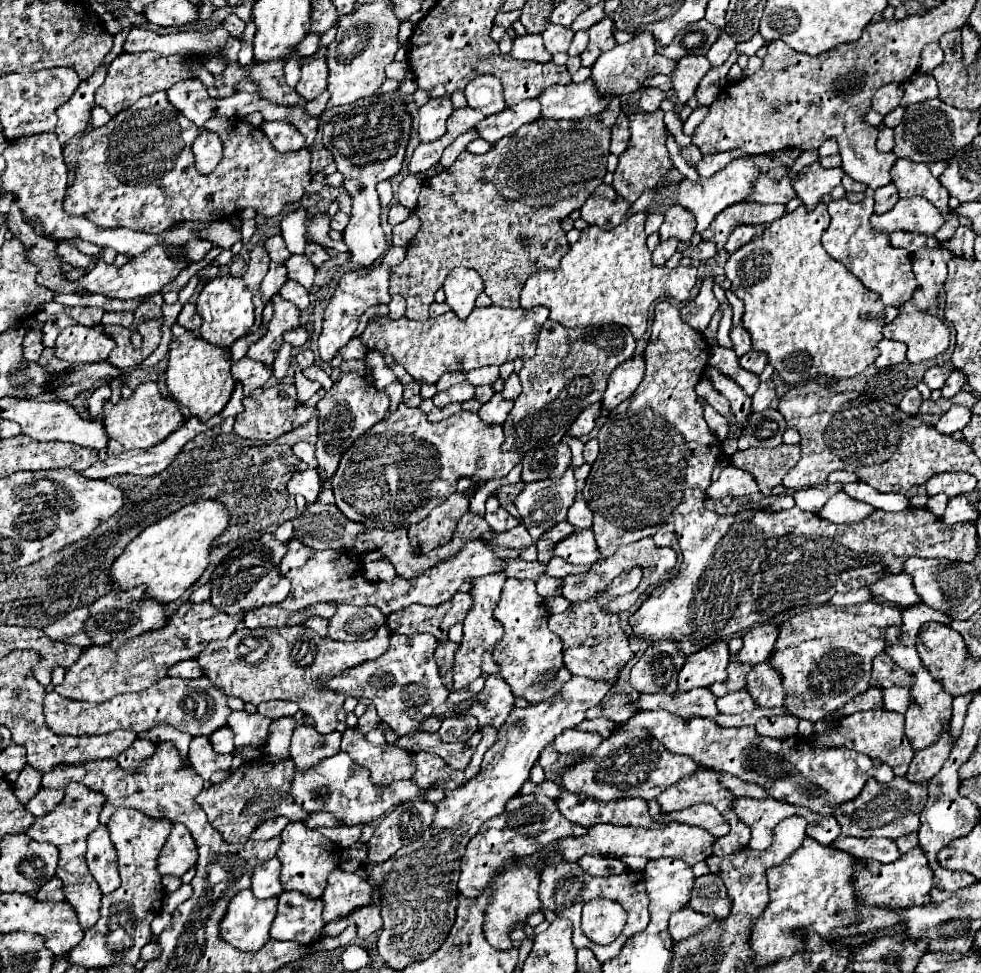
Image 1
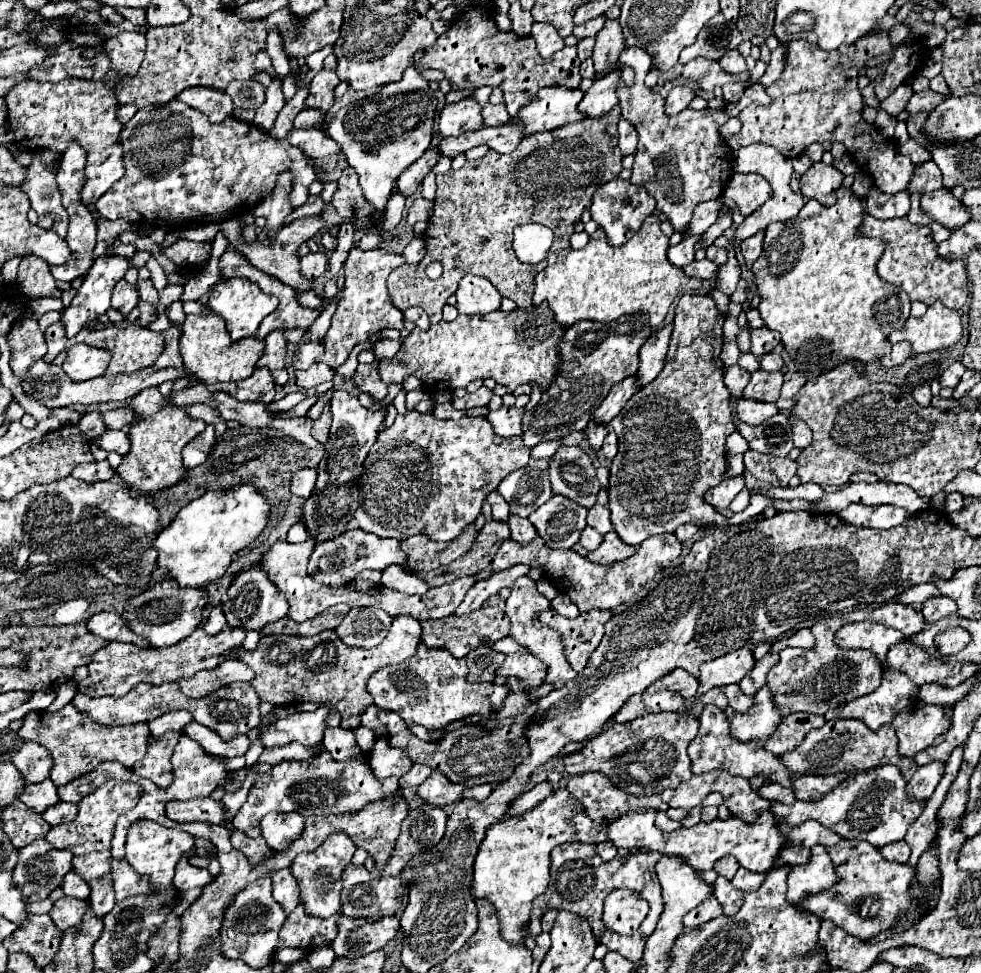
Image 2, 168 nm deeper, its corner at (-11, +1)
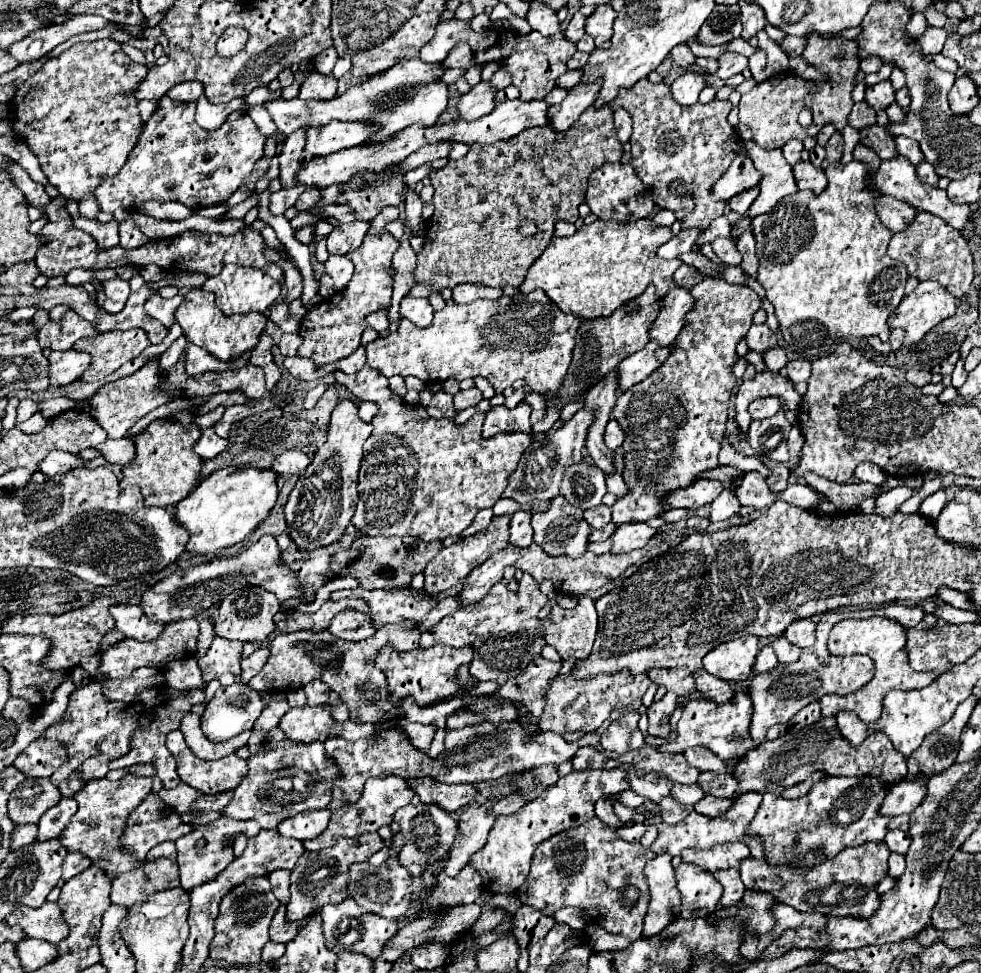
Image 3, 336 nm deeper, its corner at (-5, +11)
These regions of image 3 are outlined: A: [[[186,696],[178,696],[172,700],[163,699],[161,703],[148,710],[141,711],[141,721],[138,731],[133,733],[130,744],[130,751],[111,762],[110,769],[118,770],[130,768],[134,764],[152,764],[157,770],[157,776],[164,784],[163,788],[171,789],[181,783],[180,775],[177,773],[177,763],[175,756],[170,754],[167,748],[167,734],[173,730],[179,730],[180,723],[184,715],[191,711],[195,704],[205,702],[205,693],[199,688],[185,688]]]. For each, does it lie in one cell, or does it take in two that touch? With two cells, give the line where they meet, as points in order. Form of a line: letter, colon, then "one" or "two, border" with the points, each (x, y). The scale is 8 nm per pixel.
A: one

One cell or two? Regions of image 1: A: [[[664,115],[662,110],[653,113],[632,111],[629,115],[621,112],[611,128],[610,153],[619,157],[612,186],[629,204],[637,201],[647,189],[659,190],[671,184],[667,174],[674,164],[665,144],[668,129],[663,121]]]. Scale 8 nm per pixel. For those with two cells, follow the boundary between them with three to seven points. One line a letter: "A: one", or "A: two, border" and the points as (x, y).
A: two, border (628, 115), (628, 142), (624, 151), (618, 156)

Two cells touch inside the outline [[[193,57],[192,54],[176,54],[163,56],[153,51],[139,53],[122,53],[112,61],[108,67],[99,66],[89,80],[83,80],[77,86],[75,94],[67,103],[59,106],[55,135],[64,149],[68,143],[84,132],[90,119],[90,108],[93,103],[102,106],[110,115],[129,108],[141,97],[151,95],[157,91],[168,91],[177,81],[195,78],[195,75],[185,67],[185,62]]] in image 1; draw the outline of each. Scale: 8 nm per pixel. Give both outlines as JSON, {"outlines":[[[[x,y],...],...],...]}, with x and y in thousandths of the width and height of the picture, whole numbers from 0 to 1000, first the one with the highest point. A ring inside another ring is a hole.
{"outlines":[[[[156,52],[142,54],[124,54],[114,63],[109,70],[107,84],[97,95],[96,106],[104,109],[112,118],[131,111],[144,100],[160,94],[171,94],[180,83],[199,80],[199,77],[189,69],[189,64],[197,59],[196,55],[179,55],[166,58]]],[[[101,68],[91,82],[82,84],[72,102],[58,112],[56,139],[63,153],[69,150],[80,137],[87,135],[92,122],[92,111],[97,103],[97,95],[107,84],[109,70],[109,68]]]]}

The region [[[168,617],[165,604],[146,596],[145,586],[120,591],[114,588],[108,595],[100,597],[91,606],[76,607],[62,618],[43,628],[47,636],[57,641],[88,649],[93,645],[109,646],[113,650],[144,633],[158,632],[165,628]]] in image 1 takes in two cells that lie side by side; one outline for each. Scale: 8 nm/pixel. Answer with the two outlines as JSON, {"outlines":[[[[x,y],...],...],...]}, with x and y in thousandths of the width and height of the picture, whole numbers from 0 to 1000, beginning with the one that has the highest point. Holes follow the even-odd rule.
{"outlines":[[[[148,602],[122,607],[116,604],[110,612],[102,614],[91,623],[92,634],[87,642],[87,649],[95,659],[95,663],[111,664],[115,668],[147,651],[161,650],[168,645],[171,634],[168,621],[149,613]]],[[[91,623],[77,624],[71,629],[67,629],[63,635],[48,642],[44,649],[58,659],[83,664],[85,668],[90,667],[95,664],[93,655],[87,649],[91,634]]]]}

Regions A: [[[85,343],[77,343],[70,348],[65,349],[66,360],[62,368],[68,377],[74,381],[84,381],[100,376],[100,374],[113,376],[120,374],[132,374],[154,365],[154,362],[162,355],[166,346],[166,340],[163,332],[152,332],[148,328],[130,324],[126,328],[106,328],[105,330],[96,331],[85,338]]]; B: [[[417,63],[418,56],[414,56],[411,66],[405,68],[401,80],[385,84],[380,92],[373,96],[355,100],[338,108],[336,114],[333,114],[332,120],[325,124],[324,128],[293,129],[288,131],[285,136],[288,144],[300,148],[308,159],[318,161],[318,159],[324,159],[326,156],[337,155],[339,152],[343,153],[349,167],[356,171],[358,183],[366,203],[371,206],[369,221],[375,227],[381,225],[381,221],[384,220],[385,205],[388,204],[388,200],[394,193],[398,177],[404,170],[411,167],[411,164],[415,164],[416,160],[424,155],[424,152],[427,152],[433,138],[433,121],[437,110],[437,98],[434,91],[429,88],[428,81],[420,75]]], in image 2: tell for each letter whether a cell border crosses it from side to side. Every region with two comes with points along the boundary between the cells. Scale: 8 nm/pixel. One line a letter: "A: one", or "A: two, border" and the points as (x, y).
A: two, border (85, 343), (108, 350), (111, 353), (103, 373)
B: two, border (324, 128), (324, 132), (338, 145), (340, 151)

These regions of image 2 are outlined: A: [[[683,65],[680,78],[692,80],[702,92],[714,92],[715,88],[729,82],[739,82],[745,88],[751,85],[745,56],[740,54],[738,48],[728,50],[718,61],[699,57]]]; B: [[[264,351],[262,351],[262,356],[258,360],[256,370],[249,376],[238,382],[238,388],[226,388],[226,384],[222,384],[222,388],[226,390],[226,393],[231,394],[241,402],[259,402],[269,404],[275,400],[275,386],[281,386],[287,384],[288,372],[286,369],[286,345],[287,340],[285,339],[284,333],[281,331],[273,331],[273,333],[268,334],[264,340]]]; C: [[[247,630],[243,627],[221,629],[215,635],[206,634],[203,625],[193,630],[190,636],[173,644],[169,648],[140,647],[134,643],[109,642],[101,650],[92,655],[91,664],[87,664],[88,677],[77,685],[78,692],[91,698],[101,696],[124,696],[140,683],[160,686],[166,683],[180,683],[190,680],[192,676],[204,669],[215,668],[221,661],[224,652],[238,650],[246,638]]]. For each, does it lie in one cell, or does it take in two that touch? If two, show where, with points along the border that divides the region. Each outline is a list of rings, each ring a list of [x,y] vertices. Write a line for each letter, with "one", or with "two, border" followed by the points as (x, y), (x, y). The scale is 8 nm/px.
A: two, border (718, 61), (719, 65), (730, 74), (747, 71)
B: two, border (257, 367), (266, 367), (271, 374), (272, 381), (276, 385)
C: one

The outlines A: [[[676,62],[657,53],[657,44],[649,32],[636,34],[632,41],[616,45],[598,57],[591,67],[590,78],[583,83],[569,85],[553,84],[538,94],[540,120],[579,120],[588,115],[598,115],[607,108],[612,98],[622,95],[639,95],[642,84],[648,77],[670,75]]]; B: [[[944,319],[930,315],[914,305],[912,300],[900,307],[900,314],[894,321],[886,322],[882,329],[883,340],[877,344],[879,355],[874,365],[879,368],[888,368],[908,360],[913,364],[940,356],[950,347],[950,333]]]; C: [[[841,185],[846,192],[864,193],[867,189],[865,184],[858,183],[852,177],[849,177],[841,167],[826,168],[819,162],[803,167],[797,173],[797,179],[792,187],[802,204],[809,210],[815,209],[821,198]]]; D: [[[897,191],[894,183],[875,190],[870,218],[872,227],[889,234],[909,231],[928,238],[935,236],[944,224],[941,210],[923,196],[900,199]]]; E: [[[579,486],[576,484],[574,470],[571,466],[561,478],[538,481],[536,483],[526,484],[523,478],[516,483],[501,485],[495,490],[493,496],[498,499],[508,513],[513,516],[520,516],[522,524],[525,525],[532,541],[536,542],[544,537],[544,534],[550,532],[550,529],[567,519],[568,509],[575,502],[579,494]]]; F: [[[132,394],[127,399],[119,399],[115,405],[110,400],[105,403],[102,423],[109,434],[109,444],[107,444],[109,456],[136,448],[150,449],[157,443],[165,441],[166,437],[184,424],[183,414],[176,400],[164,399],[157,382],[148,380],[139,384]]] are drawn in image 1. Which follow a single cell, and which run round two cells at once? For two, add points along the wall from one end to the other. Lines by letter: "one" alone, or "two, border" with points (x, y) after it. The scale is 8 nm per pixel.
A: two, border (590, 77), (593, 86), (603, 96), (611, 98)
B: two, border (884, 338), (899, 340), (905, 346), (906, 359)
C: one
D: two, border (900, 200), (882, 214), (873, 213)
E: two, border (525, 483), (523, 490), (513, 500), (518, 515)
F: one

